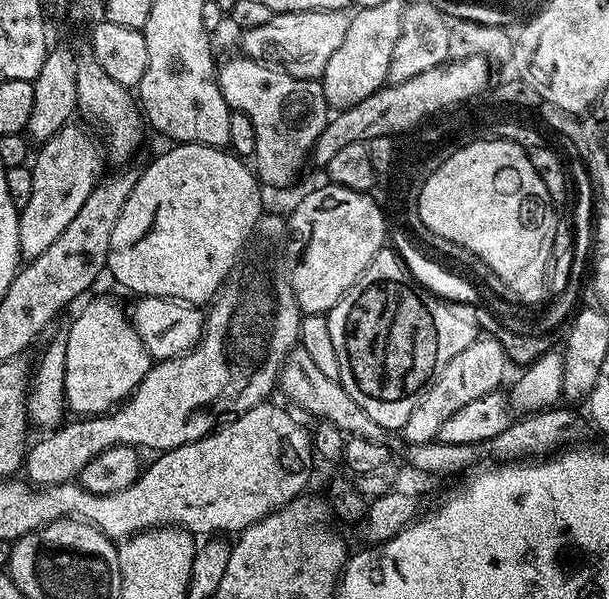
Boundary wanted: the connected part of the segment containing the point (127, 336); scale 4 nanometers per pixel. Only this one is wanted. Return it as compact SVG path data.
M98 297L78 313L78 318L64 333L66 366L64 367L64 395L71 414L96 417L109 413L133 393L140 382L150 375L152 358L140 335L134 330L131 314L118 301Z

